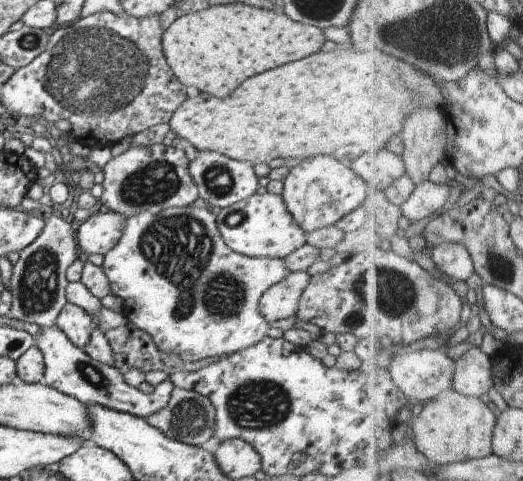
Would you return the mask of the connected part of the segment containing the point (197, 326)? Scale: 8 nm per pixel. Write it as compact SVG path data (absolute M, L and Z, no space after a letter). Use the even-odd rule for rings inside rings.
M203 206L166 209L158 214L142 211L140 214L125 216L123 234L121 234L117 245L108 254L105 254L105 262L102 266L102 270L110 281L111 293L123 300L123 314L125 316L133 314L133 316L137 316L137 318L139 318L139 316L145 316L149 322L145 324L145 320L137 320L137 322L139 322L137 326L145 328L145 333L151 332L150 338L158 350L165 352L165 354L175 354L175 356L179 358L179 360L182 360L188 367L206 363L209 360L214 360L216 357L231 355L264 340L268 336L268 331L271 327L270 323L261 316L261 310L259 310L261 296L263 296L269 288L273 288L275 284L279 284L279 282L283 281L283 278L287 278L287 274L291 274L291 270L289 270L287 264L285 264L285 257L249 257L230 250L222 240L221 234L219 234L215 214L211 212L210 207L203 208Z

